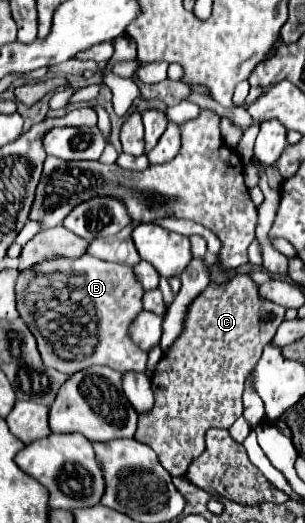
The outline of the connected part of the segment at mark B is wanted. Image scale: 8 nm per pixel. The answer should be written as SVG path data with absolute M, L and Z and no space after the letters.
M53 256L37 262L17 276L17 310L37 338L43 362L65 374L91 366L109 366L117 372L147 368L147 352L127 336L129 322L141 312L143 288L125 264L93 256Z

